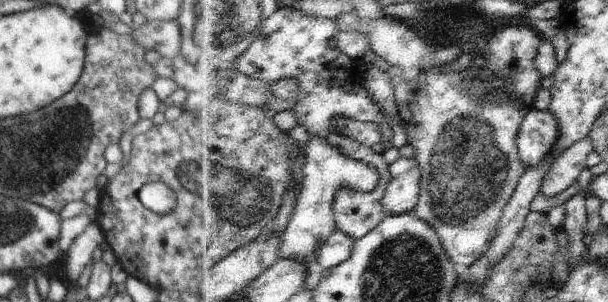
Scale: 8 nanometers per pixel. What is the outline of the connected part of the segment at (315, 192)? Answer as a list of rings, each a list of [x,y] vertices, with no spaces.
[[[317,136],[309,142],[307,158],[309,158],[309,164],[305,166],[304,170],[305,180],[302,185],[300,201],[295,207],[284,233],[280,259],[295,258],[295,260],[303,262],[305,266],[309,266],[310,269],[316,269],[319,267],[319,250],[339,229],[334,210],[337,192],[341,188],[355,188],[361,192],[373,192],[375,178],[371,178],[367,164],[345,156],[340,148],[335,148],[329,140],[325,140],[321,136]]]

